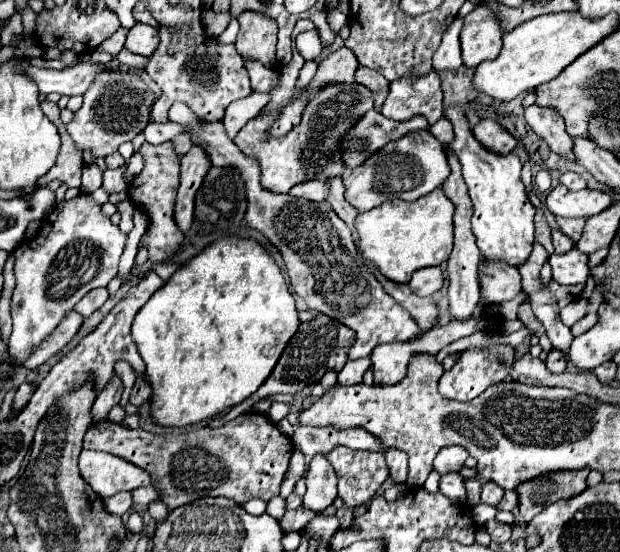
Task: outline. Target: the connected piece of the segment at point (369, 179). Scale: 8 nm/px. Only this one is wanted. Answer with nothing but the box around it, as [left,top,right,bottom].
[345,132,451,212]

